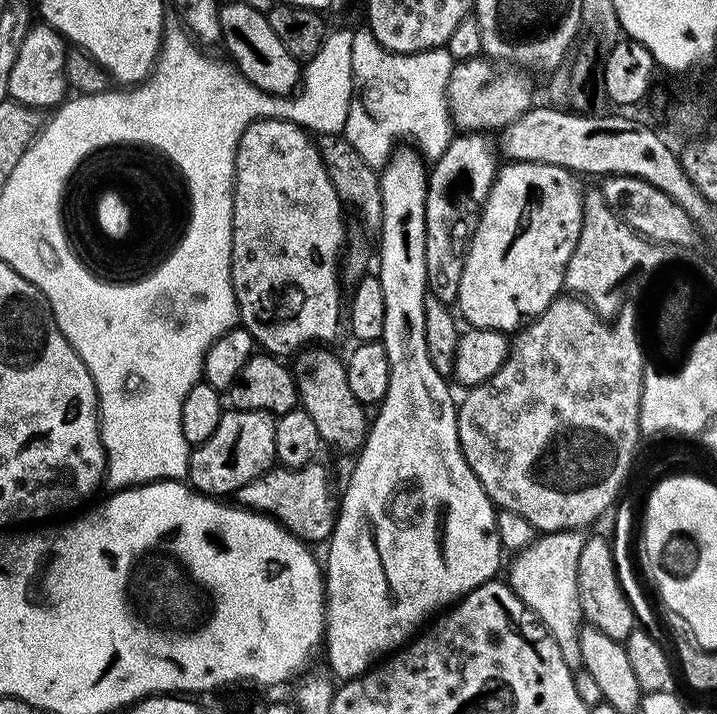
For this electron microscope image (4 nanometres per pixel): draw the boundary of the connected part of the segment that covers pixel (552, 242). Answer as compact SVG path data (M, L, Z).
M508 162L497 171L462 266L456 304L465 325L512 334L561 295L566 262L584 225L579 182L575 172L538 162Z

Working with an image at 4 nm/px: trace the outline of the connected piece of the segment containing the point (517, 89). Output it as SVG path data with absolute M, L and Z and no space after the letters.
M488 58L453 63L447 90L448 110L453 125L461 133L488 134L491 133L491 128L502 130L507 124L514 122L533 107L532 80L528 77L531 75L524 70L503 72L502 69L495 68L492 64L495 63Z

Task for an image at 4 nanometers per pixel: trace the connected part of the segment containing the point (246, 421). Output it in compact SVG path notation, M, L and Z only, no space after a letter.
M237 408L225 410L218 422L218 430L214 430L214 434L210 434L210 438L206 438L206 442L195 445L189 451L187 483L197 492L204 493L205 496L228 498L242 486L246 486L246 482L254 482L254 478L266 474L277 463L274 450L275 425L276 417L271 412L238 410Z

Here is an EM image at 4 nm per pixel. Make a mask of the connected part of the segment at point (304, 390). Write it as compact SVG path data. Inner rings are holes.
M309 346L295 357L294 375L298 394L300 395L299 407L310 414L314 427L318 429L321 441L340 452L359 453L368 436L370 427L369 417L364 417L365 405L354 398L350 391L350 382L346 382L345 361L340 360L331 352L328 346Z

